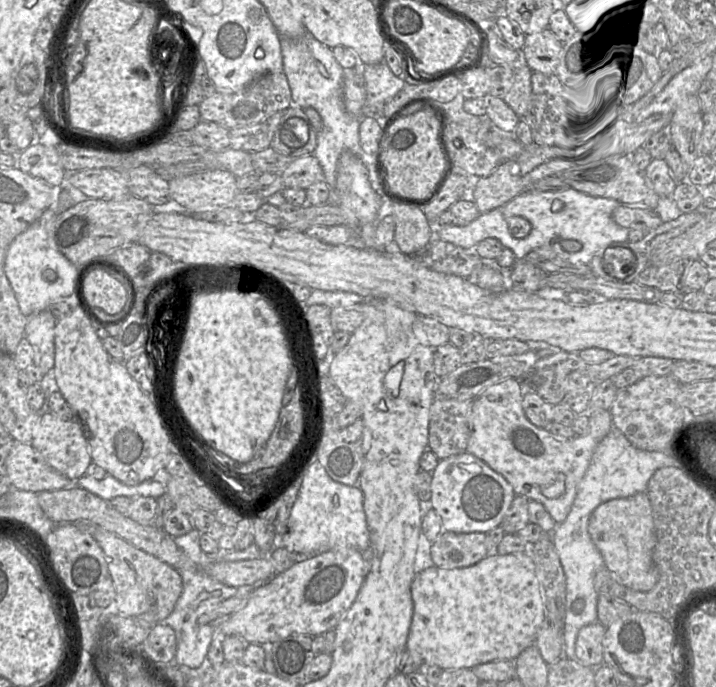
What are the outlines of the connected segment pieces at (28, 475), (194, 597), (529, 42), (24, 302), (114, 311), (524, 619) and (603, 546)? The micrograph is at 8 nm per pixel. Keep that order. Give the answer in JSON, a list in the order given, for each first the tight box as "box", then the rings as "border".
[{"box":[5,442,71,493],"border":[[[14,442],[5,460],[11,487],[39,493],[64,489],[71,481],[52,469],[31,443]]]},{"box":[161,570,240,668],"border":[[[203,570],[177,571],[183,579],[183,591],[173,612],[161,623],[169,625],[176,633],[177,649],[174,661],[179,665],[198,668],[207,660],[208,649],[216,627],[216,625],[199,624],[198,619],[220,602],[235,596],[240,589],[216,581]]]},{"box":[522,28,571,72],"border":[[[550,28],[526,35],[522,55],[534,71],[553,72],[565,65],[566,53],[571,45],[571,37],[559,38]]]},{"box":[5,185,87,316],"border":[[[63,185],[57,188],[57,203],[49,207],[28,229],[18,235],[8,247],[5,258],[5,273],[24,316],[48,310],[50,305],[63,298],[75,295],[79,298],[79,284],[83,263],[78,267],[70,262],[57,248],[54,241],[54,221],[60,211],[64,211],[87,198],[81,191]]]},{"box":[83,269,130,315],"border":[[[96,269],[88,274],[83,289],[91,305],[112,315],[124,315],[130,304],[128,288],[102,269]]]},{"box":[406,552,545,670],"border":[[[530,552],[499,554],[490,553],[483,560],[468,567],[461,568],[440,568],[435,565],[416,574],[411,584],[411,597],[413,601],[413,616],[410,625],[409,635],[406,643],[406,651],[409,653],[417,653],[421,656],[424,663],[437,665],[443,670],[453,668],[474,667],[488,662],[499,660],[513,660],[531,644],[534,644],[537,632],[540,626],[545,621],[545,611],[543,599],[541,595],[540,583],[535,574],[535,564],[530,555]]]},{"box":[589,492,658,592],"border":[[[639,492],[626,498],[616,498],[600,504],[591,514],[589,535],[603,556],[607,568],[624,586],[648,592],[658,581],[658,570],[653,562],[656,544],[655,525],[649,498]]]}]

